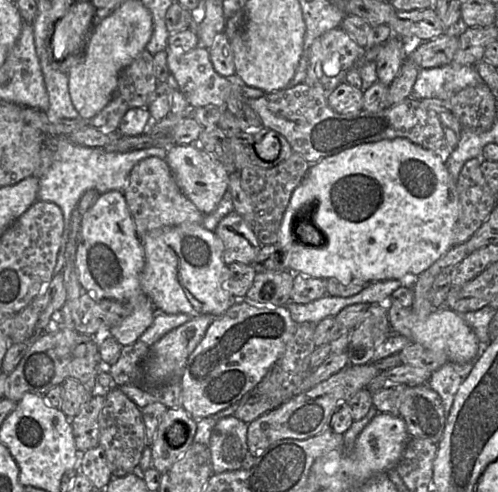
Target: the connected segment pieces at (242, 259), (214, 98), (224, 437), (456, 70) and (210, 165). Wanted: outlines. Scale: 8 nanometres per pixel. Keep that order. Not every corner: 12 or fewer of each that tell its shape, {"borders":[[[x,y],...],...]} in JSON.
{"borders":[[[235,211],[213,233],[222,260],[251,265],[262,246]],[[167,46],[169,72],[190,108],[225,108],[233,80],[209,49]],[[216,423],[208,445],[213,474],[242,468],[248,424]],[[474,65],[420,69],[410,97],[447,100],[482,83]],[[197,142],[172,147],[165,162],[202,215],[228,190],[223,165]]]}

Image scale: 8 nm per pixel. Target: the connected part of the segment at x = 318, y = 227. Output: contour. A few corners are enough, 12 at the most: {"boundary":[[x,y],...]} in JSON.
{"boundary":[[397,137],[310,164],[294,274],[414,279],[454,246],[457,183]]}

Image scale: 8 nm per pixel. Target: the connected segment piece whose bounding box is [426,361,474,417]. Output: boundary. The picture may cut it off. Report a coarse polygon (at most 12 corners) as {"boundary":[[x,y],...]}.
{"boundary":[[474,361],[446,363],[426,383],[440,396],[446,417]]}

